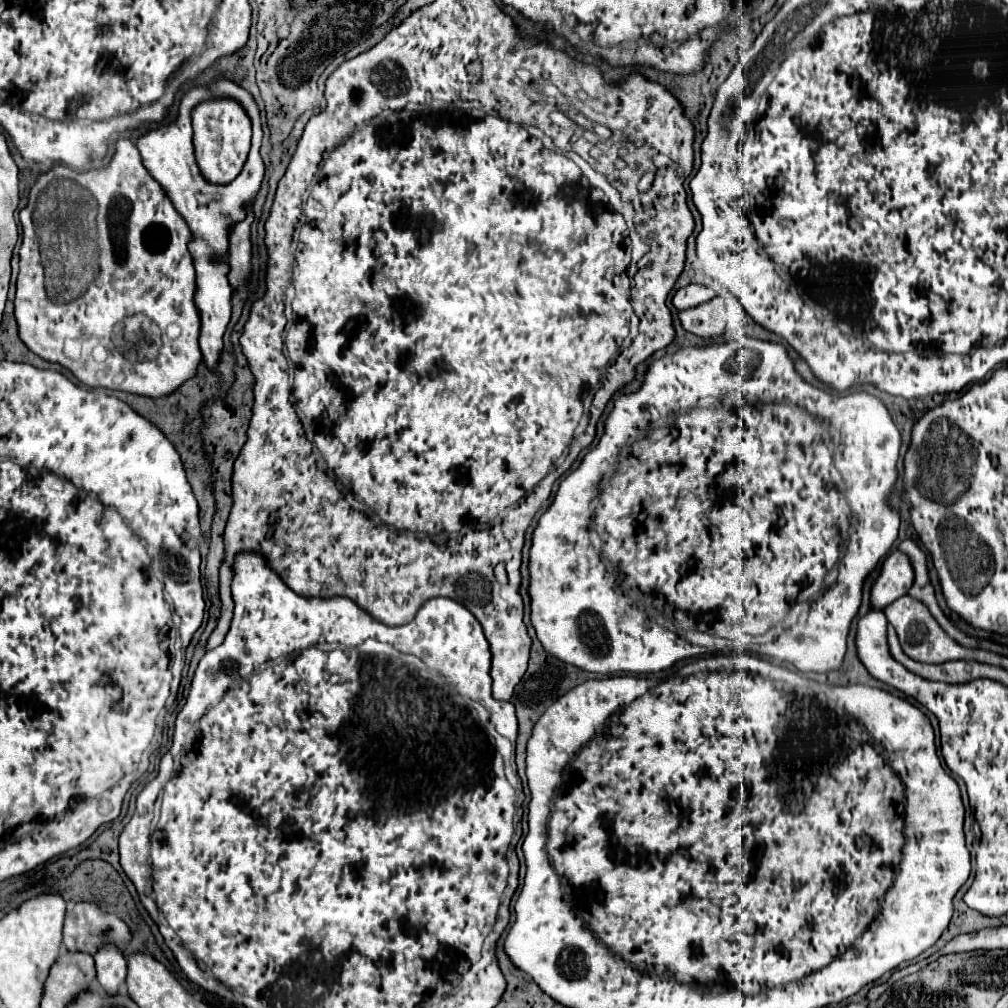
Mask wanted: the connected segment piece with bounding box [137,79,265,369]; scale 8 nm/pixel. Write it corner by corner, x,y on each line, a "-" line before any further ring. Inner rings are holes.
219,79
215,81
209,89
205,87
197,87
191,89
179,105
179,117
175,123
165,125
165,129
159,131
149,131
147,135
143,135
137,141
137,149
141,153
143,165
149,171
149,175
163,187
165,195
169,197
169,201
173,203
173,207
181,213
181,217
187,221
189,231
191,231
191,239
187,243
191,259
193,259
193,267
195,267
195,281
197,281
197,289
195,289
195,305
199,309
201,315
201,333
199,333
199,347
203,353
203,361
213,369
217,365
221,347
223,347
223,333
225,327
229,323
231,317
231,285
229,285
229,265
223,261
227,257
229,251
229,233
233,229
235,223
243,221
247,217
247,205
251,205
259,193
261,181
263,181
263,173
265,173
265,165
261,161
259,155
259,147
261,147
261,119
259,119
259,109
253,101
253,97
241,89
239,85
235,85
233,81
227,79
-
211,99
233,99
237,101
245,111
253,111
253,147
249,151
249,157
245,161
243,171
239,173
237,179
233,179
229,185
211,185
207,183
195,163
193,157
193,129
191,129
191,111
203,103
203,101
211,101

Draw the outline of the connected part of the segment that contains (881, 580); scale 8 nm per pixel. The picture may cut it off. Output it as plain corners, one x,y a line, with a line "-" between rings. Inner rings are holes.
893,551
883,561
881,571
871,585
871,597
869,597
871,607
875,611
885,609
889,603
893,603
895,599
899,599
909,591
909,587
913,585
911,581
913,581
913,567
909,565
909,559
903,553

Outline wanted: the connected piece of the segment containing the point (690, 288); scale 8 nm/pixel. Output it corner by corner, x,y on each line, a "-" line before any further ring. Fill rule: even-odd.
687,285
683,289
679,289
673,297
673,305
679,311
685,309
693,309
703,305
705,301
711,301
715,297
715,291
711,287
703,287
703,285

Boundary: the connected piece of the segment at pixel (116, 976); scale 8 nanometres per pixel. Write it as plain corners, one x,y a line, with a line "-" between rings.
103,945
95,953
95,967
97,967
97,981
109,995
117,993
123,987
127,961
121,949
117,949
115,945

